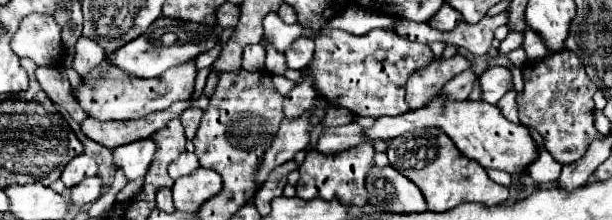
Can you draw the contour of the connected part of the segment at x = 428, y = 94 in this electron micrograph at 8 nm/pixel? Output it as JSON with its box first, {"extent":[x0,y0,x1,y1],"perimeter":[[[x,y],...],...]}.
{"extent":[406,54,472,110],"perimeter":[[[456,54],[448,60],[438,58],[424,70],[414,72],[406,84],[406,102],[408,102],[410,110],[422,108],[424,104],[428,104],[432,98],[436,98],[442,92],[442,86],[450,78],[454,78],[456,74],[460,74],[468,68],[472,68],[472,62],[468,58]]]}

